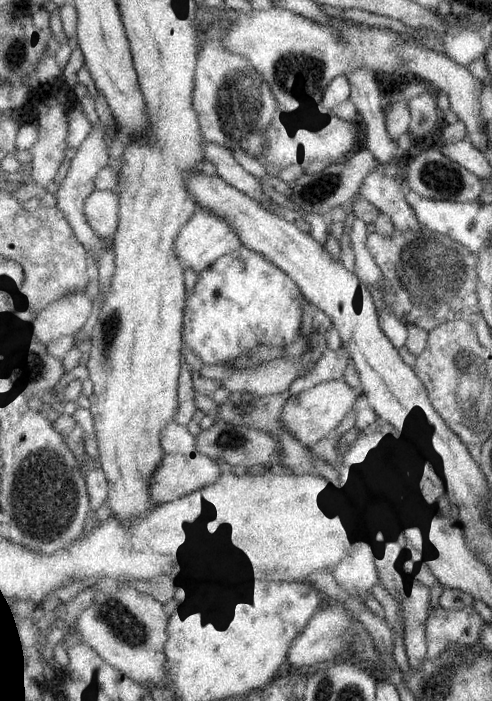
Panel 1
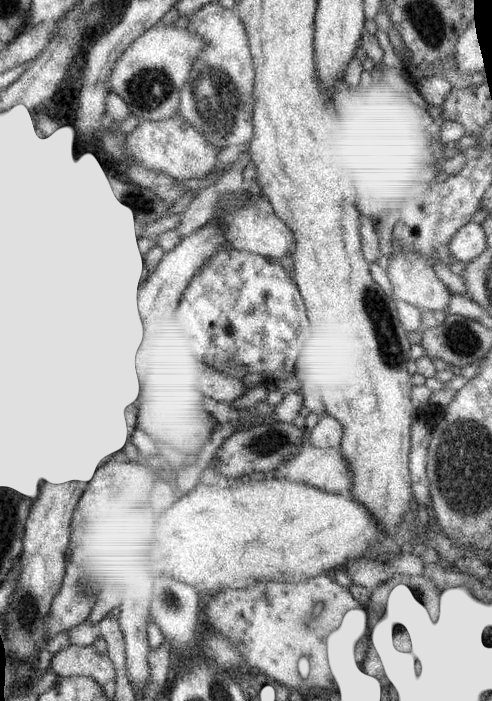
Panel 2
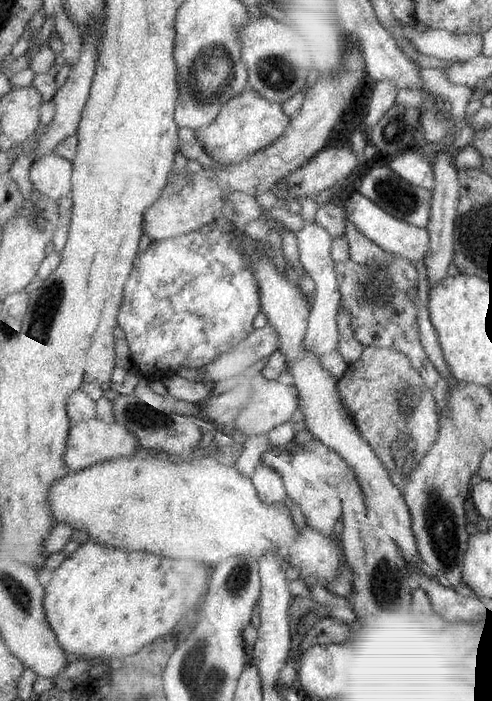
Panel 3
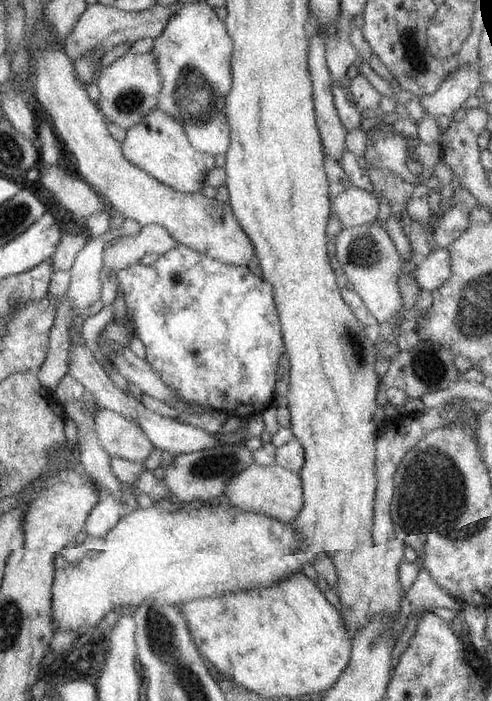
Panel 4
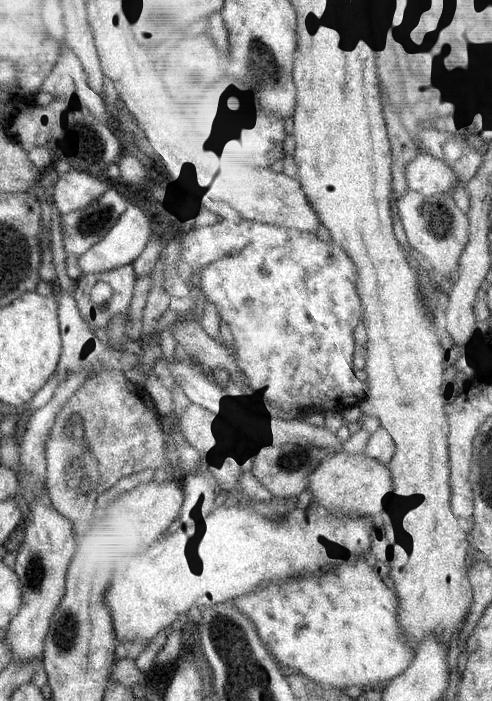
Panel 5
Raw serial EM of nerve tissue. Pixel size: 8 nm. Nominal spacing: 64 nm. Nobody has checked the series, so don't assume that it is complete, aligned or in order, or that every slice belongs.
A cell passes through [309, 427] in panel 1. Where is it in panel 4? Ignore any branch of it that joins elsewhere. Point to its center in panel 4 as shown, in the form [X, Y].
[122, 440]

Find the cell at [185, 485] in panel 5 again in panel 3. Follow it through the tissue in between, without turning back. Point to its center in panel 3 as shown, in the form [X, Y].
[268, 482]

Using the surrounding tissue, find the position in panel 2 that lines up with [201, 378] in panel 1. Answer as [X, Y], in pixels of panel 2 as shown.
[294, 374]

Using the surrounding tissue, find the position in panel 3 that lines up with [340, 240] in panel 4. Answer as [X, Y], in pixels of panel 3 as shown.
[61, 207]

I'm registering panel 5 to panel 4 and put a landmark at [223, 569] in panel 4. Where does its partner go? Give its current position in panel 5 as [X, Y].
[287, 563]

